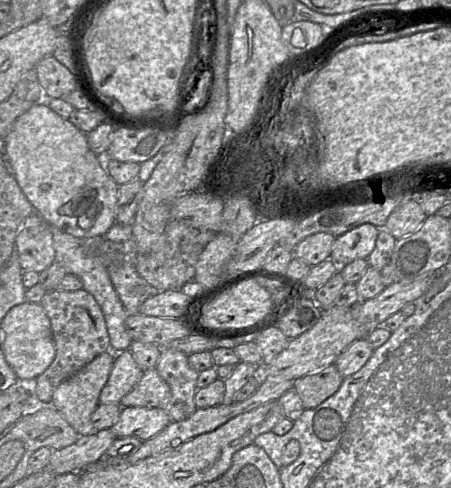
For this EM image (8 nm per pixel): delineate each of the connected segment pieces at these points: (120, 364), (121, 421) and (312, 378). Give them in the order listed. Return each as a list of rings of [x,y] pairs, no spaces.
[[[130,350],[116,353],[109,378],[100,392],[99,404],[120,403],[139,382],[143,372]]]
[[[122,407],[110,429],[116,437],[136,437],[145,441],[161,432],[170,422],[161,407]]]
[[[330,365],[295,380],[294,390],[303,402],[305,409],[315,408],[334,395],[344,378],[335,365]]]

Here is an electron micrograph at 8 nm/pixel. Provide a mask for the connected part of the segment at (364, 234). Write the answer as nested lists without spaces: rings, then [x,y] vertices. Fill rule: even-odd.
[[[364,223],[337,236],[330,258],[339,266],[345,266],[355,259],[366,259],[375,247],[379,230],[373,224]]]

